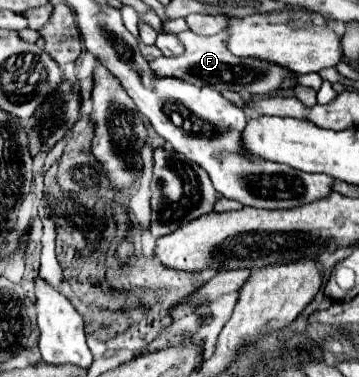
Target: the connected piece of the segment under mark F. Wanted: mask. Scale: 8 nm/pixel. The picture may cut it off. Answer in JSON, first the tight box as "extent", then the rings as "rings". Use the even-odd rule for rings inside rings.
{"extent":[150,30,322,96],"rings":[[[186,30],[186,32],[182,32],[182,44],[186,48],[184,54],[178,58],[160,56],[160,58],[152,60],[150,66],[154,66],[154,74],[182,78],[194,86],[214,86],[220,92],[236,90],[236,92],[248,92],[252,96],[270,96],[274,92],[278,92],[282,88],[284,80],[288,80],[288,78],[296,78],[296,84],[304,84],[314,90],[320,88],[322,78],[318,74],[294,74],[292,70],[288,70],[284,66],[276,66],[272,62],[264,62],[264,60],[256,60],[256,58],[238,58],[238,56],[230,54],[230,50],[226,48],[226,38],[228,38],[226,30],[222,30],[220,34],[214,34],[214,36],[198,36],[198,34]]]}

